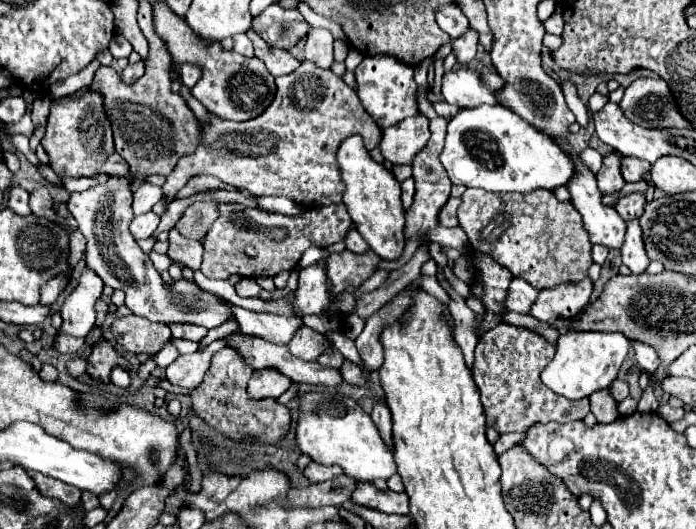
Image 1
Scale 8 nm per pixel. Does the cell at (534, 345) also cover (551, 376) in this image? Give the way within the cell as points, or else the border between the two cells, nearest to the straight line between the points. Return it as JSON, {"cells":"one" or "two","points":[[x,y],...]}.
{"cells":"two","points":[[556,346],[555,356],[551,359],[550,365],[547,365],[541,371],[540,378],[543,385],[546,385],[553,393],[568,399]]}

